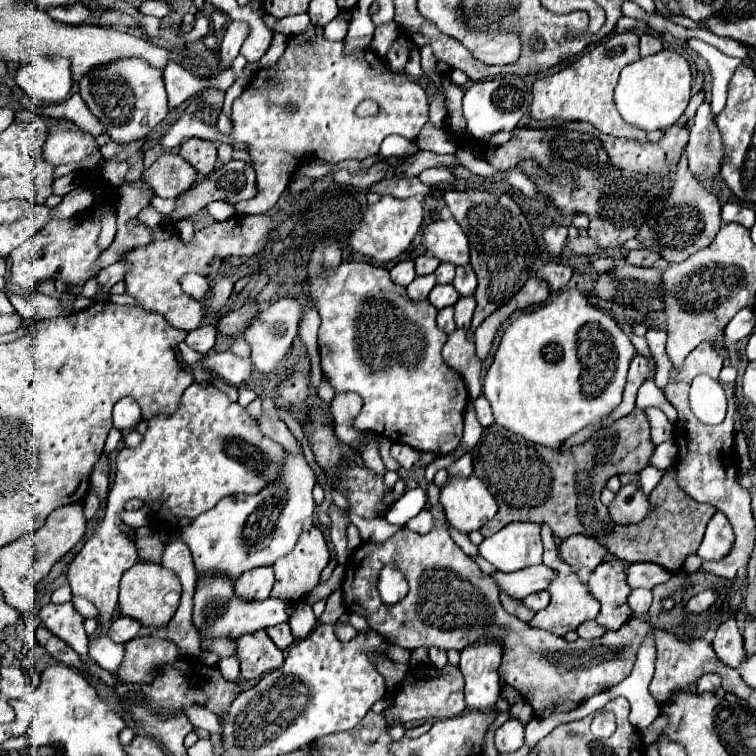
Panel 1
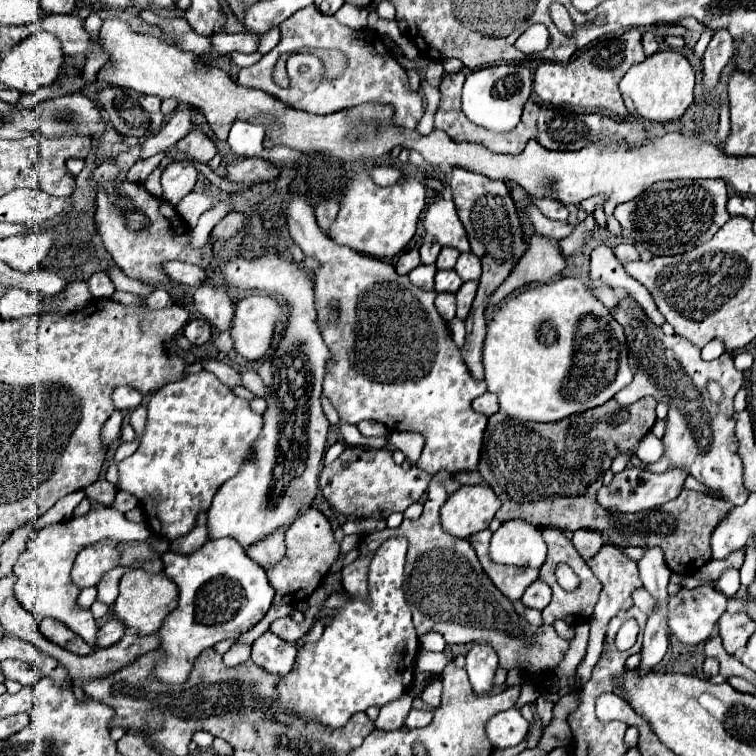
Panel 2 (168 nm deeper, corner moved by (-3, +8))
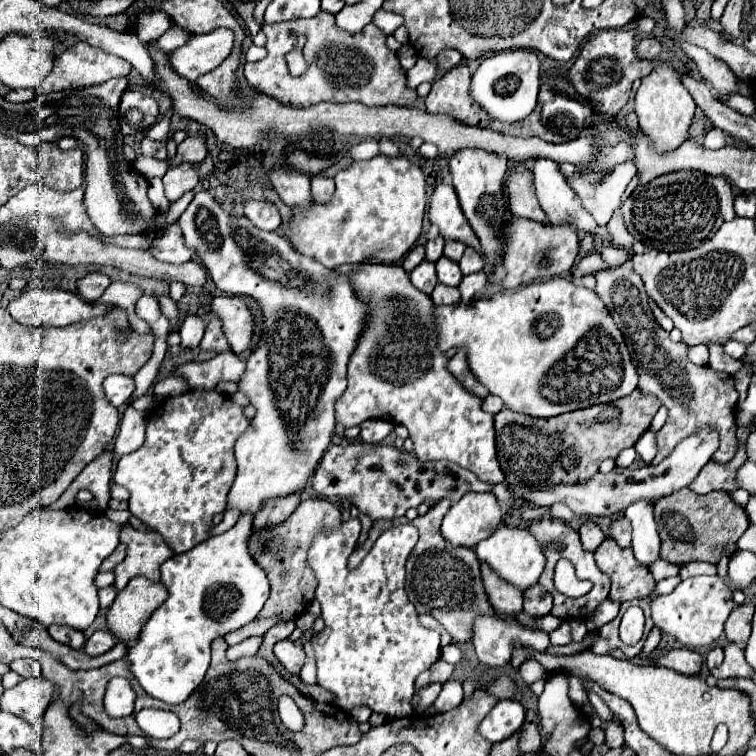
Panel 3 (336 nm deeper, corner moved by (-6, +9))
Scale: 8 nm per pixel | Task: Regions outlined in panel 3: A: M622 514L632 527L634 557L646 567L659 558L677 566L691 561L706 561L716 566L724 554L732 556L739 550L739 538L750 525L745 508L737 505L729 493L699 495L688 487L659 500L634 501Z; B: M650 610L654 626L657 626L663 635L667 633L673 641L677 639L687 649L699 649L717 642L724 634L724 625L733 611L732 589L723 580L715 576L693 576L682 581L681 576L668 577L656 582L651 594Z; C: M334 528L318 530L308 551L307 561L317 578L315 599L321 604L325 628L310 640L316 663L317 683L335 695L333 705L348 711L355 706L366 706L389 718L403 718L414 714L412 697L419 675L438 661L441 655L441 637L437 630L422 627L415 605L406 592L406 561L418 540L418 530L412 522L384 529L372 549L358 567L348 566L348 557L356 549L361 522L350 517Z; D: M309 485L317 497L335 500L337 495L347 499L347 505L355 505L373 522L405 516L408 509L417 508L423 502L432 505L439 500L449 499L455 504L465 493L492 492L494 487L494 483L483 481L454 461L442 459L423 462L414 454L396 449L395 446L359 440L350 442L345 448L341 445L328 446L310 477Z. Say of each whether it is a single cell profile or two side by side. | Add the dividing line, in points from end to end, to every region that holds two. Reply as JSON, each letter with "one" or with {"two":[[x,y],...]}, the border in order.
{"A":{"two":[[656,500],[653,506],[653,517],[659,536],[660,557]]},"B":{"two":[[682,581],[670,592],[653,597]]},"C":"one","D":"one"}

